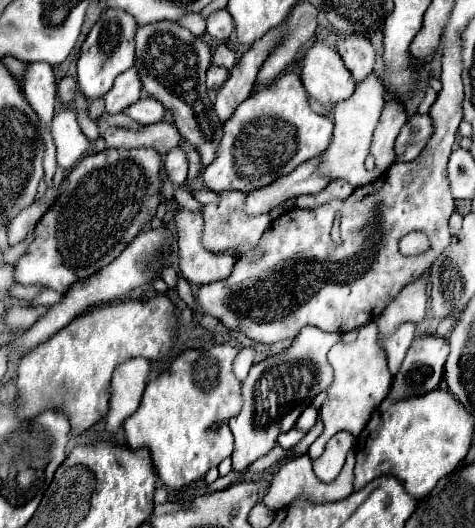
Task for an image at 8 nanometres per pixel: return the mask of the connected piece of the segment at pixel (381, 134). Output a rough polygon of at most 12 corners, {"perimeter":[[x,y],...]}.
{"perimeter":[[388,103],[370,153],[379,177],[396,163],[404,107]]}

